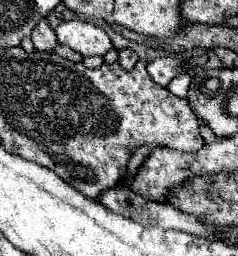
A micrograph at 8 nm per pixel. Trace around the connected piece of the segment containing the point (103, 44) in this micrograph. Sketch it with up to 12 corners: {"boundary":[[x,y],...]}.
{"boundary":[[80,19],[56,27],[58,43],[82,57],[106,55],[110,37]]}

